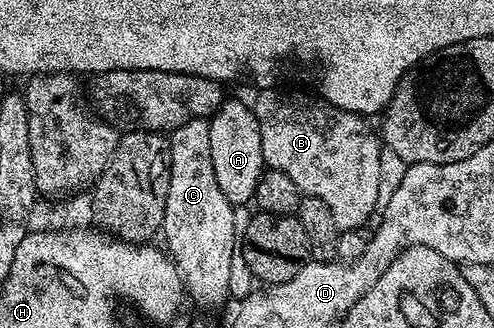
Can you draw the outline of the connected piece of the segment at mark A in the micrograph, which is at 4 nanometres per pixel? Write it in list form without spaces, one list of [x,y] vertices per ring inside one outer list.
[[[228,98],[219,106],[219,110],[209,119],[209,145],[213,157],[213,173],[217,177],[217,185],[221,185],[221,193],[232,205],[247,205],[255,198],[257,181],[263,175],[265,164],[261,149],[261,125],[257,125],[257,117],[250,106],[247,107],[239,99]]]

